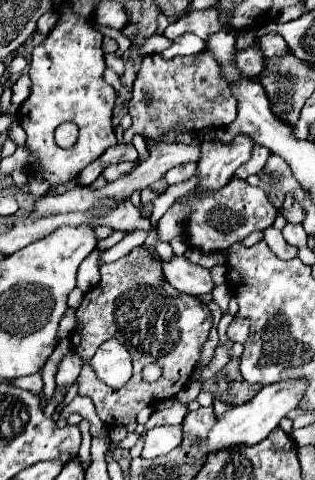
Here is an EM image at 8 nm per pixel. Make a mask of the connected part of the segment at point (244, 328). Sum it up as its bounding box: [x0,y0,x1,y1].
[228,319,250,343]

